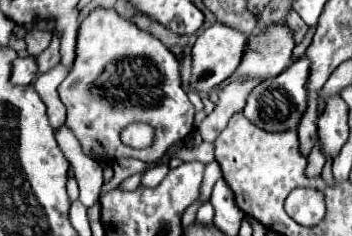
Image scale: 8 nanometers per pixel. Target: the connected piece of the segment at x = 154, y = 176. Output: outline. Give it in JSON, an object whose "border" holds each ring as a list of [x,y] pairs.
{"border":[[[161,165],[147,170],[143,173],[143,180],[141,180],[141,184],[145,184],[145,186],[155,186],[155,184],[160,184],[167,175],[168,171],[168,165]]]}

